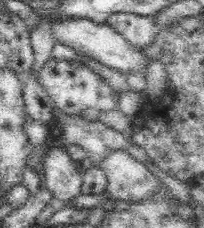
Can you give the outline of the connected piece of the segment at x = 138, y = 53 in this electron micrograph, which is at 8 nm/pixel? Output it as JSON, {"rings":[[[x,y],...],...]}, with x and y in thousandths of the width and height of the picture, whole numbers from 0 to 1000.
{"rings":[[[422,83],[387,92],[314,92],[309,105],[255,105],[275,123],[275,184],[294,180],[309,193],[402,224],[417,246],[466,254],[500,281],[539,298],[588,311],[598,325],[676,325],[686,307],[721,307],[725,259],[706,211],[667,202],[662,189],[627,184],[603,149],[559,132],[525,96],[490,105]]]}

